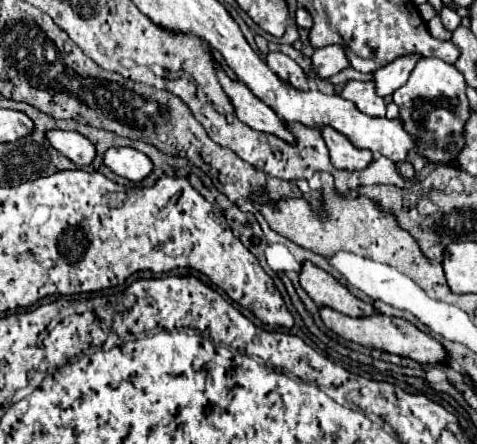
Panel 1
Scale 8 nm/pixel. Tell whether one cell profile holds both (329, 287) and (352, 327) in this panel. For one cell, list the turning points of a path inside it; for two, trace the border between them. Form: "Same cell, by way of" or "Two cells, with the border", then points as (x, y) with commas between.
Two cells, with the border (319, 307), (328, 306), (333, 310), (337, 310), (337, 312), (341, 312), (341, 314), (352, 317), (370, 316), (376, 312)

